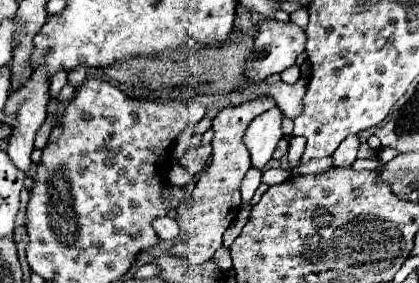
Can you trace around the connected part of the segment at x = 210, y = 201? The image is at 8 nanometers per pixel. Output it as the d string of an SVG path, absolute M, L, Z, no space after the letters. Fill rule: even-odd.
M260 96L256 100L248 100L240 106L230 106L218 112L214 118L212 130L214 130L214 140L212 140L212 164L200 178L194 190L194 202L190 208L190 226L188 230L182 232L178 242L172 246L172 256L186 256L192 264L202 264L208 262L214 252L222 246L222 234L226 228L234 222L238 208L242 206L240 200L240 182L244 174L248 172L250 164L250 154L242 142L242 136L248 128L248 124L262 112L270 110L276 106L276 100L272 96Z

